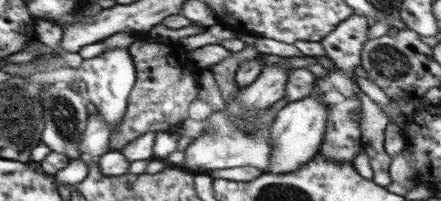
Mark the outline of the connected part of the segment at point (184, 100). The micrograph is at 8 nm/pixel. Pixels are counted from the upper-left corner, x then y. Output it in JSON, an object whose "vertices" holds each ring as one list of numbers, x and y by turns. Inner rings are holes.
{"vertices":[[137,36,128,51,136,68,136,81,123,121,112,130,110,150,121,151,127,143,150,131,167,132,172,125,178,125,189,117,190,104,197,98,198,67,180,43,165,45,151,42,146,36]]}

